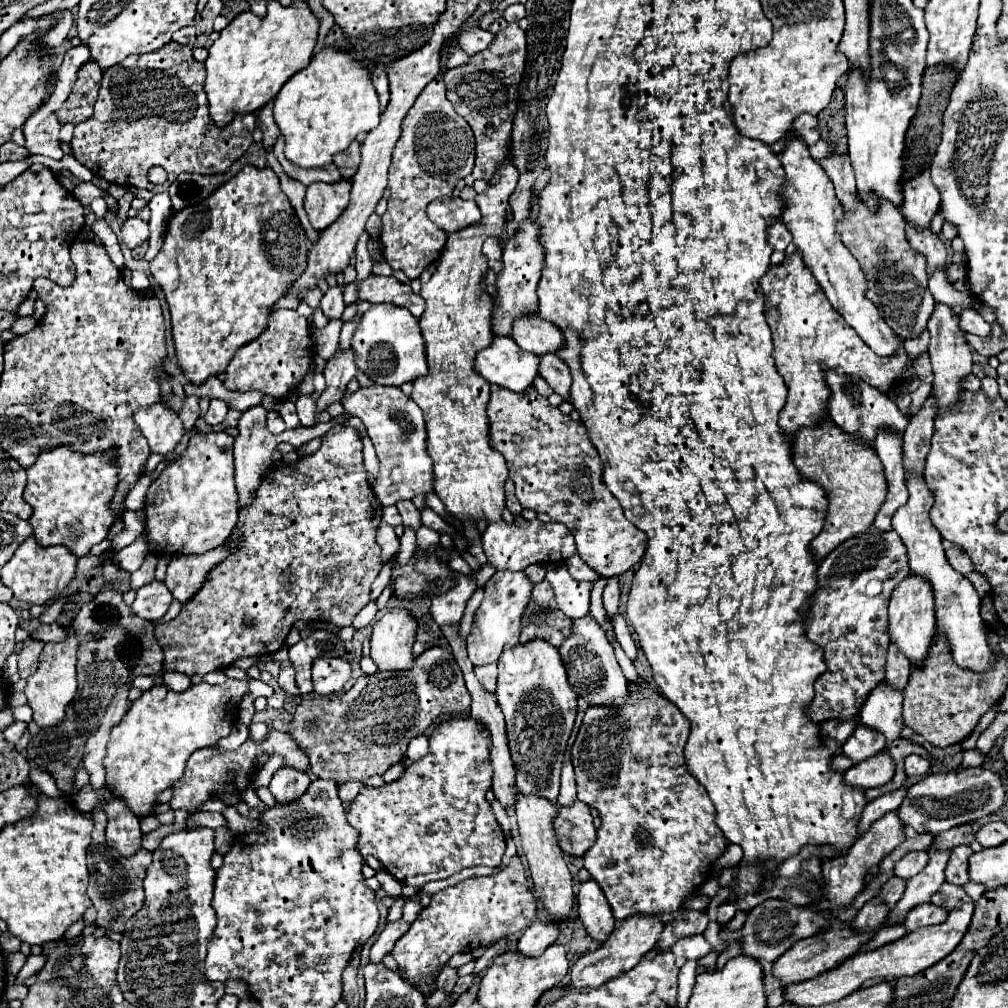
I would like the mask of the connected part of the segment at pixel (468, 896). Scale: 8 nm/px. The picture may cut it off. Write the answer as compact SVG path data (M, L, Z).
M518 856L492 876L474 876L458 882L452 888L432 894L430 904L422 908L410 930L398 938L392 956L404 970L408 982L420 982L420 992L434 992L432 970L446 964L458 952L472 952L480 946L490 946L504 936L514 936L526 930L536 916L536 900L528 888L526 872Z

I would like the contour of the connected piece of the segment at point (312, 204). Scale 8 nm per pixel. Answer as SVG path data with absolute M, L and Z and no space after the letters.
M340 180L334 184L314 182L306 190L304 210L310 218L314 230L328 228L348 206L350 200L350 184L348 180Z

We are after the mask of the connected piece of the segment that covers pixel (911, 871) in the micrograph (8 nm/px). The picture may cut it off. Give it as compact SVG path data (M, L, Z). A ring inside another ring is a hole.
M908 852L902 860L898 860L894 864L894 876L908 880L908 878L916 876L918 872L922 872L922 868L928 864L926 854L928 852Z

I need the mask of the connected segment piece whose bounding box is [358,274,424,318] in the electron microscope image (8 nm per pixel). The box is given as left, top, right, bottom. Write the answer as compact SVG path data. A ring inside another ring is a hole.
M368 276L364 282L360 282L358 296L360 300L368 300L372 304L392 302L396 306L408 308L414 318L420 318L424 312L424 298L414 294L408 284L402 284L394 276Z

